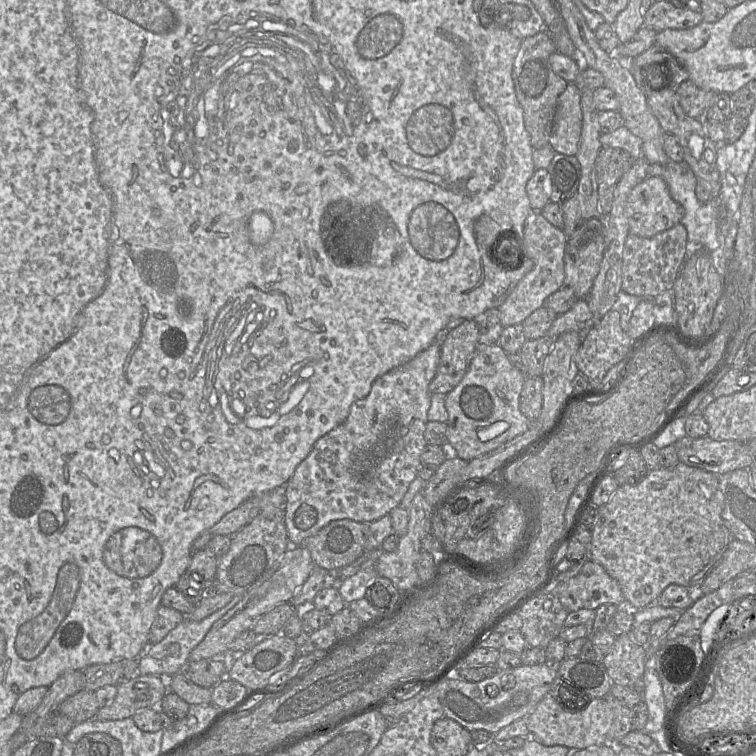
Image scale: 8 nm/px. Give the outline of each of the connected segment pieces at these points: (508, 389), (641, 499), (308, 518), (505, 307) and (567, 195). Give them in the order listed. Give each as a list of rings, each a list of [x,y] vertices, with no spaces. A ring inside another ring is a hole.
[[[498,343],[478,345],[464,377],[453,390],[446,394],[445,407],[448,412],[446,459],[458,457],[468,462],[529,430],[531,421],[521,413],[519,408],[524,381],[525,374],[510,363],[507,353]]]
[[[681,462],[674,468],[655,468],[635,485],[619,485],[607,503],[597,508],[597,515],[591,528],[591,541],[588,545],[589,558],[600,564],[607,573],[614,578],[625,597],[625,607],[638,610],[656,603],[657,599],[666,587],[671,584],[679,584],[686,587],[699,585],[704,577],[716,566],[725,552],[729,543],[733,540],[732,535],[722,519],[723,495],[719,489],[719,475],[707,472],[700,468],[690,467]]]
[[[442,337],[405,364],[377,378],[370,393],[354,402],[347,418],[316,441],[308,456],[297,466],[285,487],[284,523],[290,546],[303,542],[335,520],[371,523],[398,507],[412,481],[418,476],[421,455],[427,445],[425,429],[431,404],[429,384],[440,363]]]
[[[541,212],[530,213],[524,224],[524,239],[520,245],[525,258],[530,258],[534,267],[518,282],[504,303],[498,307],[499,319],[504,328],[522,324],[531,313],[544,306],[550,295],[564,286],[564,253],[567,243],[568,237],[562,229],[548,222]]]
[[[556,153],[547,169],[551,178],[550,202],[563,204],[577,196],[581,166],[576,156]]]

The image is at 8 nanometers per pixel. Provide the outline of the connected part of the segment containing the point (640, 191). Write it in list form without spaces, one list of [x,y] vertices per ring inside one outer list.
[[[652,176],[630,192],[626,216],[630,233],[650,238],[681,223],[684,208],[671,197],[667,183]]]

